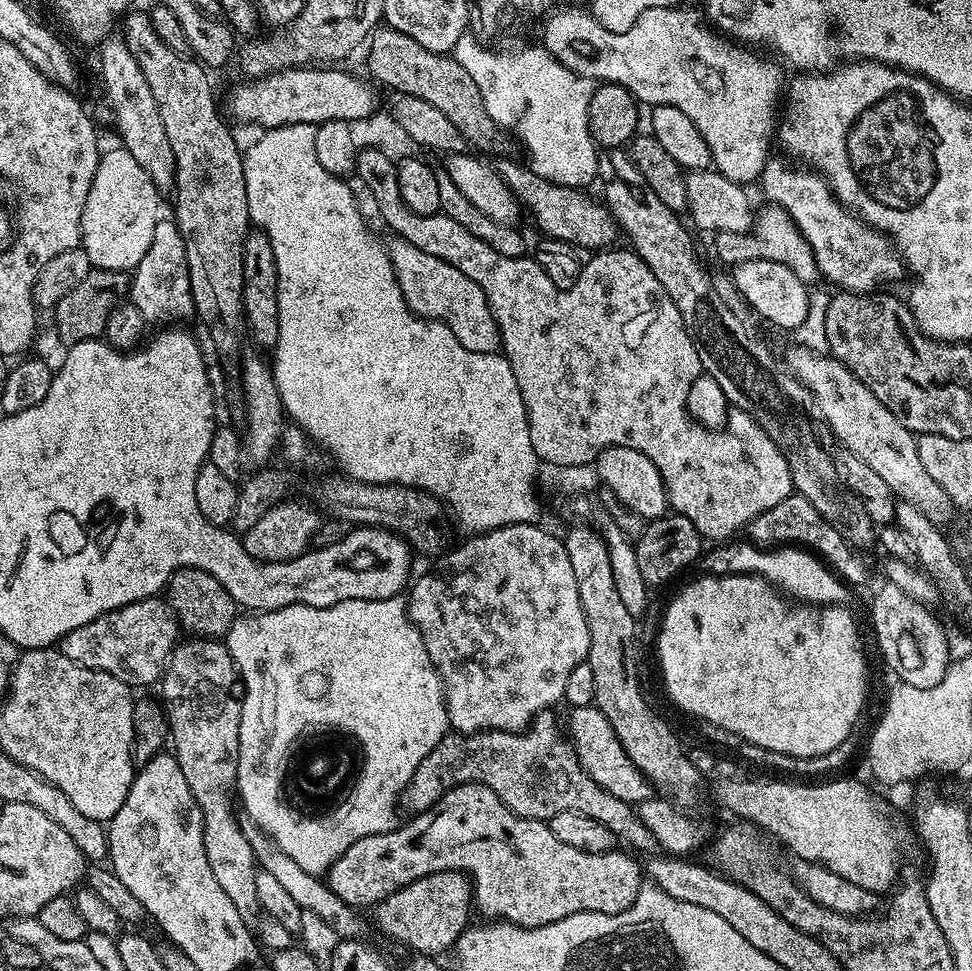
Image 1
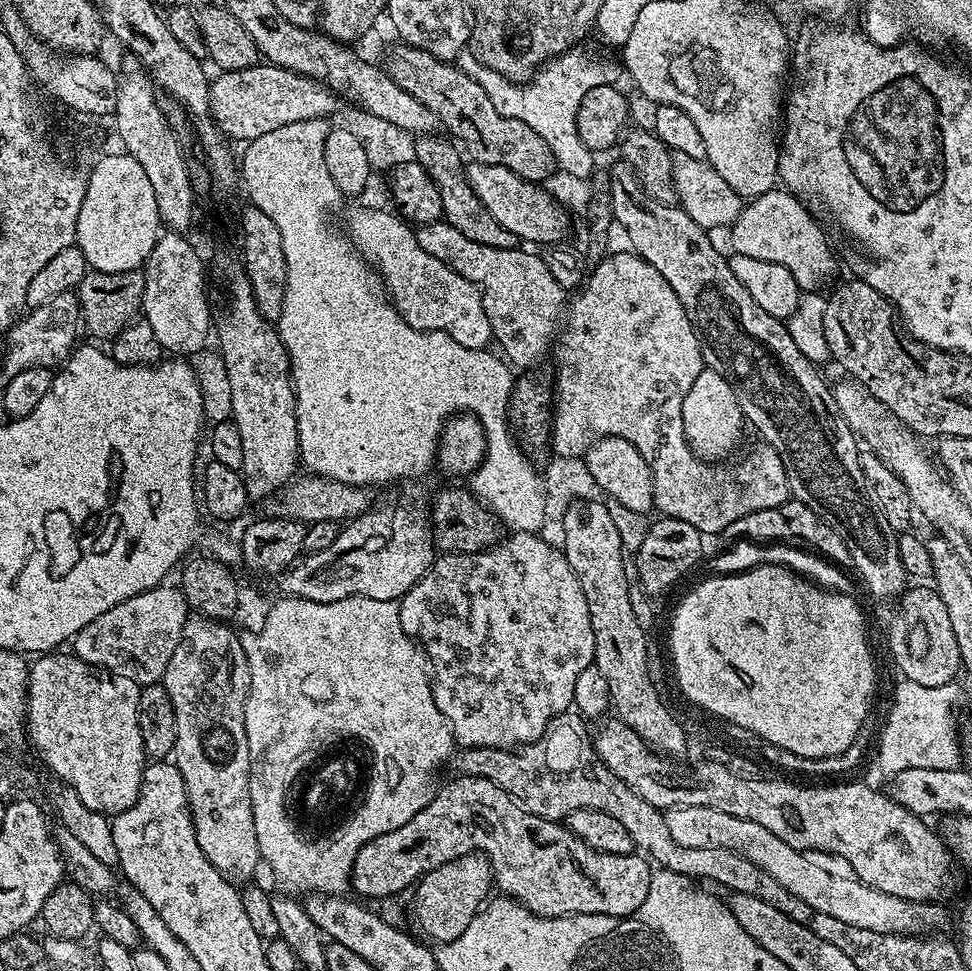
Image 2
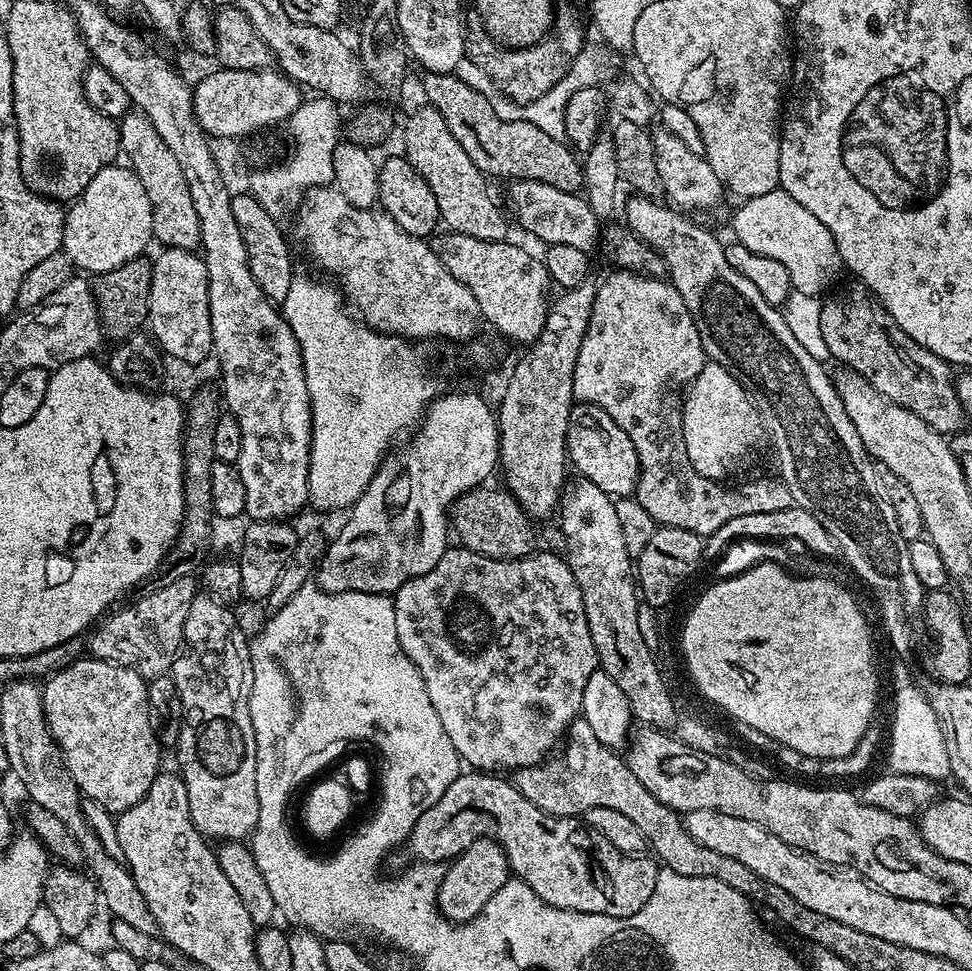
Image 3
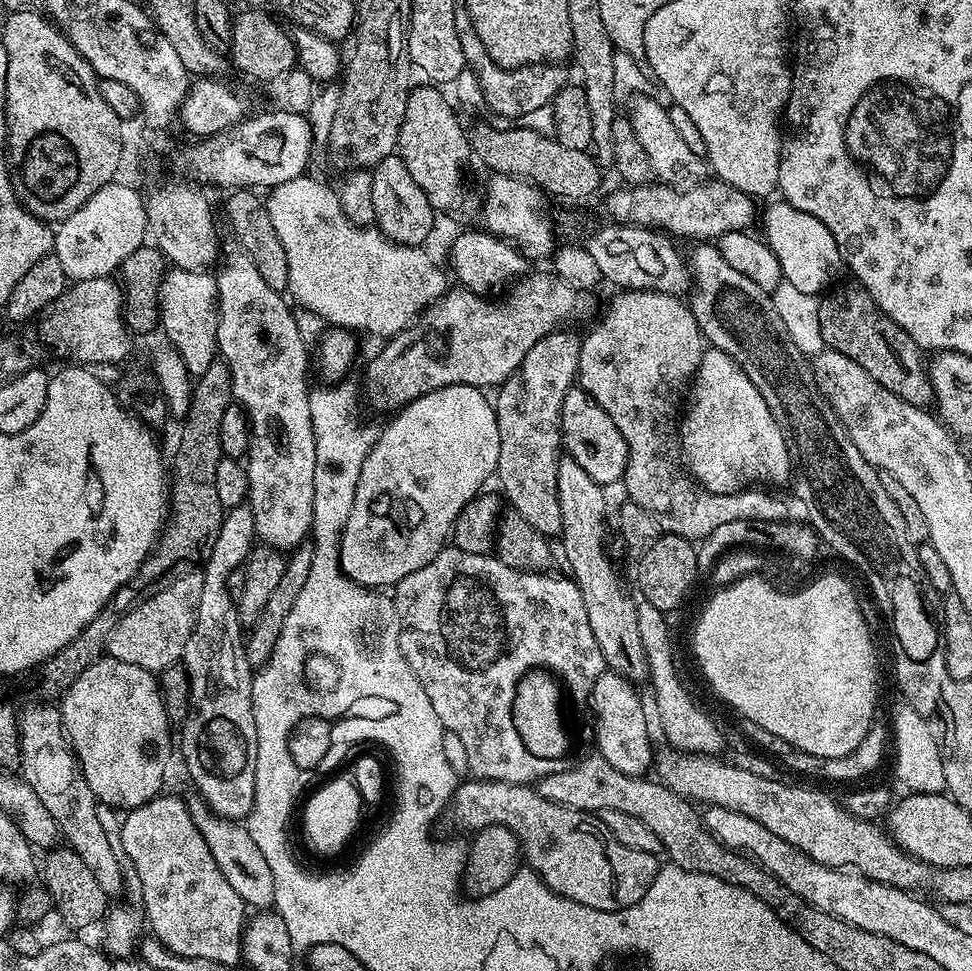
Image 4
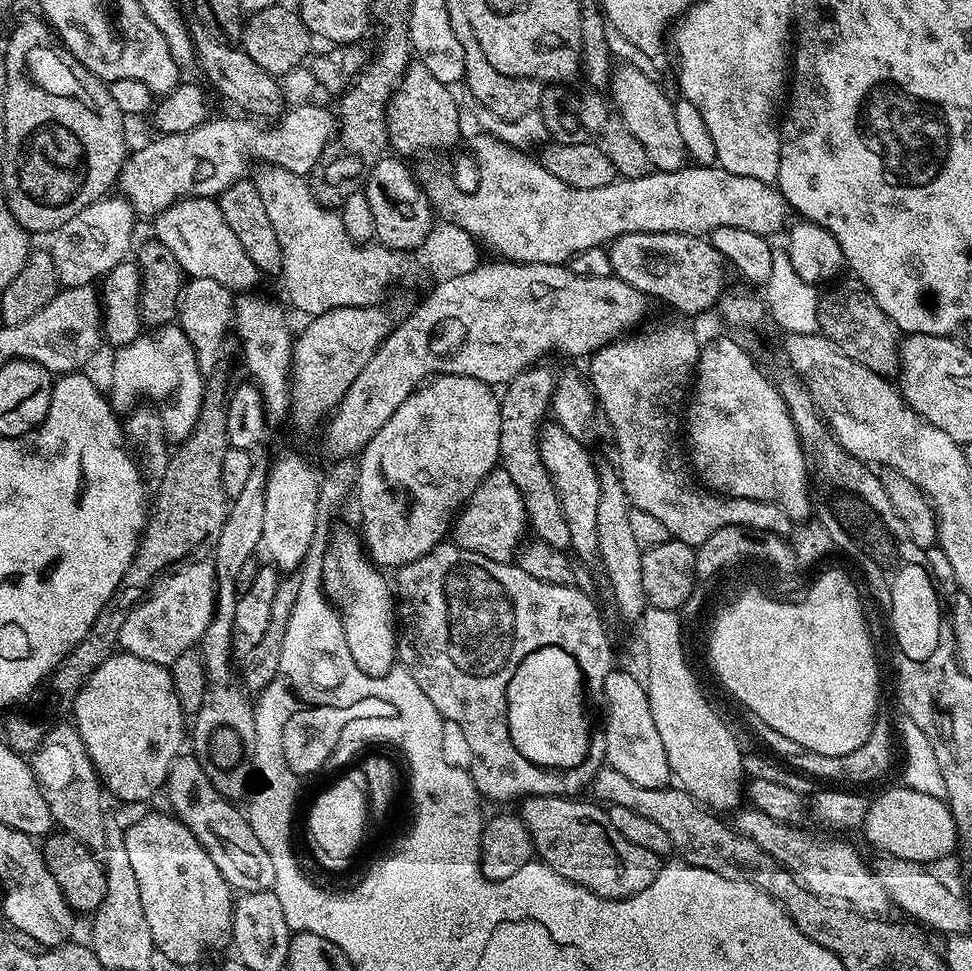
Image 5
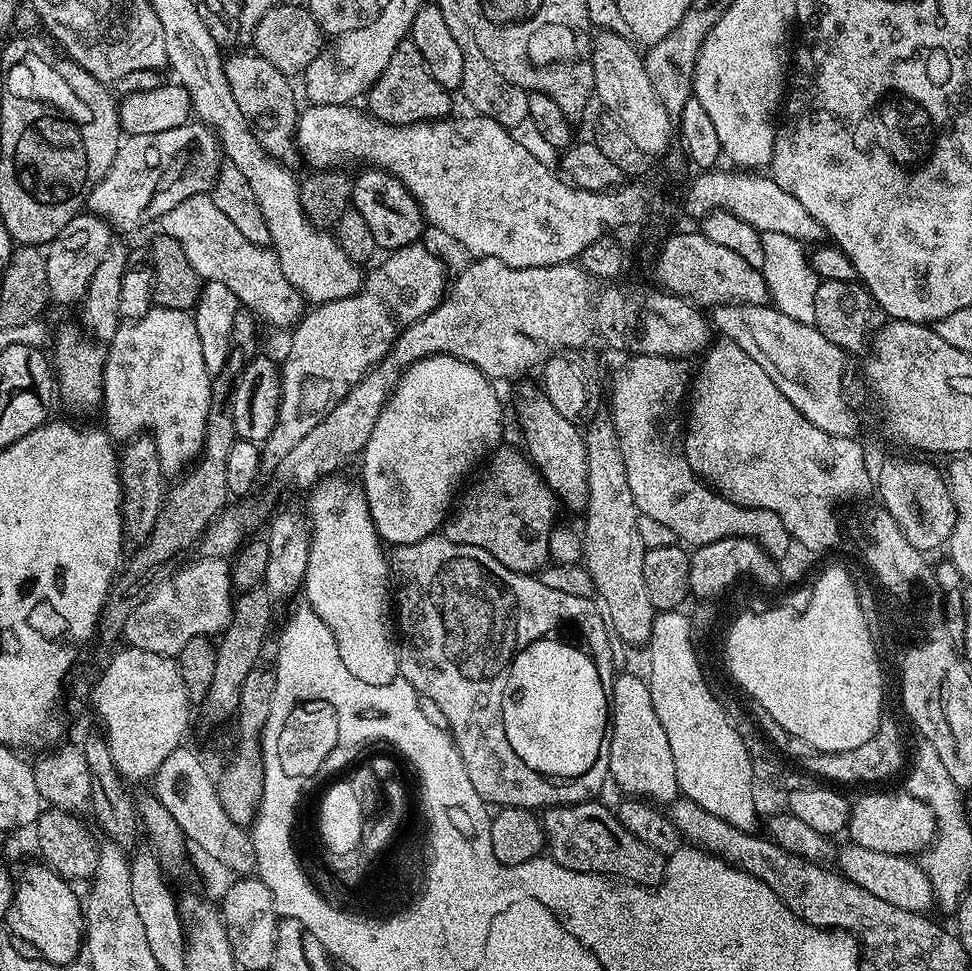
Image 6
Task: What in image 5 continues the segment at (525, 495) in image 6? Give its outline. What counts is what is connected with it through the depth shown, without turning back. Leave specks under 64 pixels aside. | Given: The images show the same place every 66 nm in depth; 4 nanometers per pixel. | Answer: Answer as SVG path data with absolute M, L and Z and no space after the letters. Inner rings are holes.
M497 466L489 472L486 479L474 490L471 498L464 503L464 507L457 512L450 529L450 540L462 550L470 550L474 554L482 554L482 558L507 564L525 543L524 531L527 533L529 528L522 494L510 474L501 466Z

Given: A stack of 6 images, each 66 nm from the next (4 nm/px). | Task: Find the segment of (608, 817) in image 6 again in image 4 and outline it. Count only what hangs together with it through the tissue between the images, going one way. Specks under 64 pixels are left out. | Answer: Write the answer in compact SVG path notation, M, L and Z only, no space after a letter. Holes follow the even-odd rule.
M468 778L452 795L450 808L451 811L456 811L456 820L464 828L479 830L495 824L506 826L518 838L527 867L539 876L544 885L554 889L559 896L565 896L579 904L593 904L598 910L617 912L639 902L646 890L650 890L656 873L662 867L661 861L655 855L632 850L618 842L600 821L599 815L550 802L542 798L535 787L526 784Z

